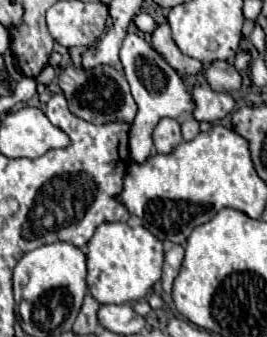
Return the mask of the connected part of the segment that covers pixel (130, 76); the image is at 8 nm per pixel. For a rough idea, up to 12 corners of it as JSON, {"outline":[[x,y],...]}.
{"outline":[[135,32],[121,64],[139,118],[129,152],[145,164],[153,128],[179,118],[193,100],[179,74]]}

